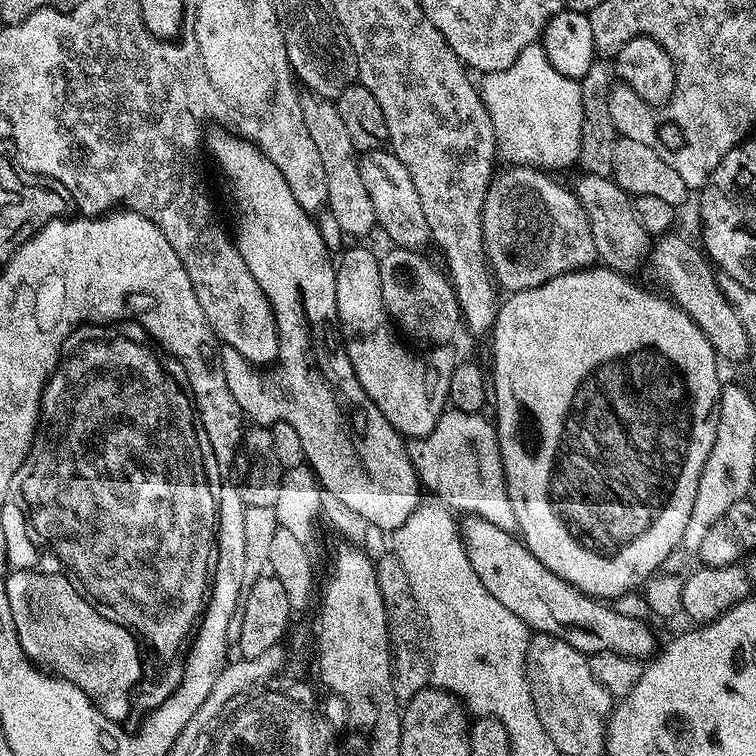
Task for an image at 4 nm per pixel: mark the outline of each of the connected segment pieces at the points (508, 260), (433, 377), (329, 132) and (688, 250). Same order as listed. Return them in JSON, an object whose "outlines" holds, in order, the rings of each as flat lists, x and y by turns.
{"outlines":[[[508,166,503,169,505,172,497,171,492,177,486,202,482,210,482,234,484,235,484,253,488,255,492,266,492,275,496,277,496,283,501,289,505,288,505,293,521,292,534,286,542,286,550,282,550,278,558,278,567,272,580,272,583,268,591,268,597,263,596,251,594,250,594,238,590,234,590,226,582,206,576,198,576,193,571,187,563,188,556,180,551,180,549,173,544,170,537,170,527,166]],[[348,248,341,256,338,256,336,305,338,306,338,327,344,341,344,349,348,351,348,357,354,366,354,374,362,390,366,390,368,397,378,406,378,410,382,410,382,414,395,426,401,436,415,438,430,434,430,430,434,430,438,418,446,410,453,365,451,363,427,364,422,357,407,352,396,341,397,329,382,302,382,278,377,253,372,253,368,248]],[[305,91,300,97,302,118,306,122,306,130,310,130,310,138,318,150,318,158,322,158,322,170,326,172,326,190,328,191,327,211,332,211,336,224,348,236,368,236,377,227,374,214,374,202,370,202,370,194,366,194,366,186,362,182,362,174,358,165,358,153,350,142,350,134,346,134,346,125,338,118,335,103,313,92]],[[664,234,660,240,651,245,647,263,652,264,652,272,656,280,665,288,663,291,670,297,672,303,676,304,699,326,702,334,710,342,710,346,716,351,717,357,724,360,748,359,748,339,746,332,738,318,736,311,730,302,722,294,717,277,712,277,713,267,706,259,705,253,699,247,696,248,688,240,680,236]]]}

